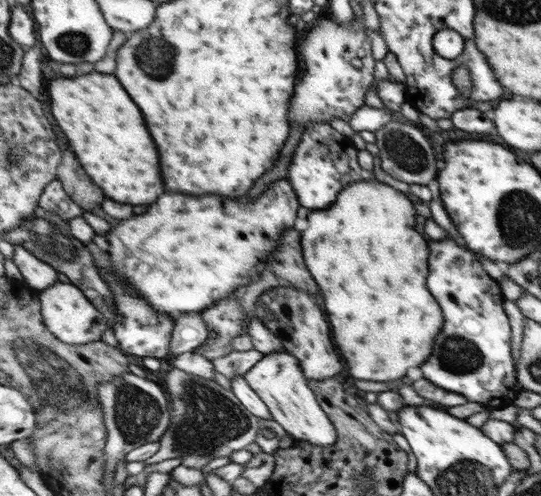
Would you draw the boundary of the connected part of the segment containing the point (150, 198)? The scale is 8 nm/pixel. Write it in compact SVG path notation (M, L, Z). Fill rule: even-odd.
M86 74L76 78L56 78L50 82L50 96L52 96L52 114L58 126L64 130L66 138L70 140L70 148L76 152L80 164L88 172L88 176L104 188L104 192L116 202L128 204L154 204L164 194L164 182L160 174L160 158L156 144L146 128L144 114L124 90L112 74Z

